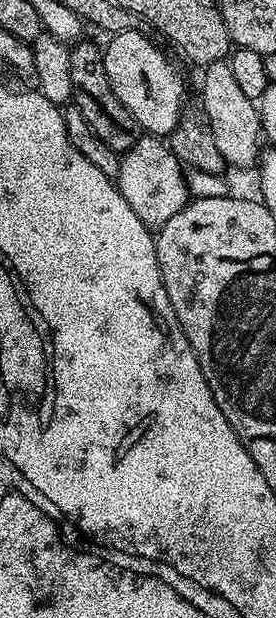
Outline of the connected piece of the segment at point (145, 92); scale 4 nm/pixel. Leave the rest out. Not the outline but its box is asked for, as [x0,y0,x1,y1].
[103,28,186,136]

